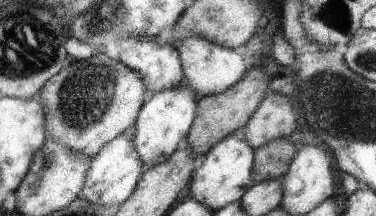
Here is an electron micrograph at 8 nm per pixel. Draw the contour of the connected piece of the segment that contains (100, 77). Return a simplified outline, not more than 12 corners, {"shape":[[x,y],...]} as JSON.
{"shape":[[102,53],[44,89],[52,137],[94,158],[138,121],[137,71]]}

